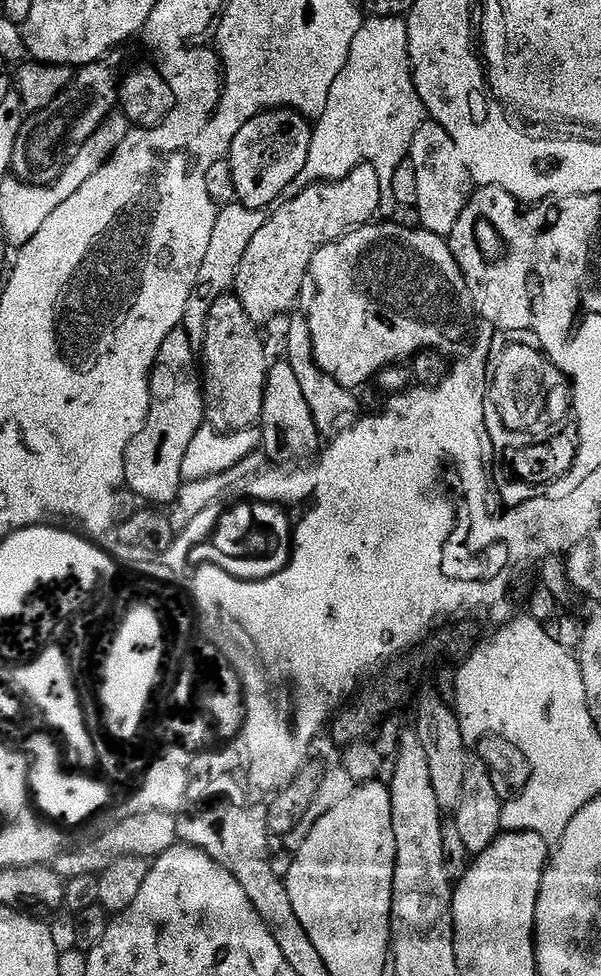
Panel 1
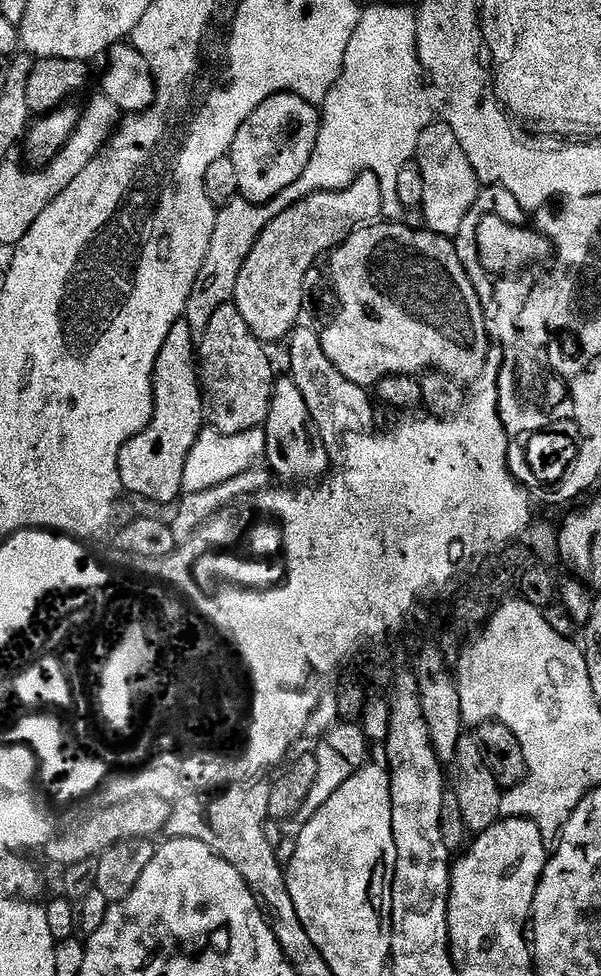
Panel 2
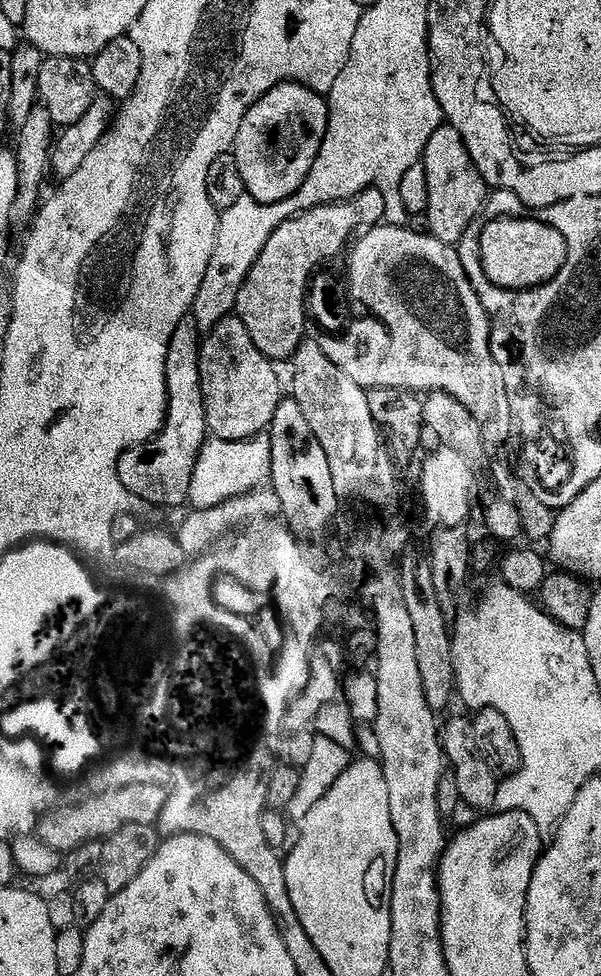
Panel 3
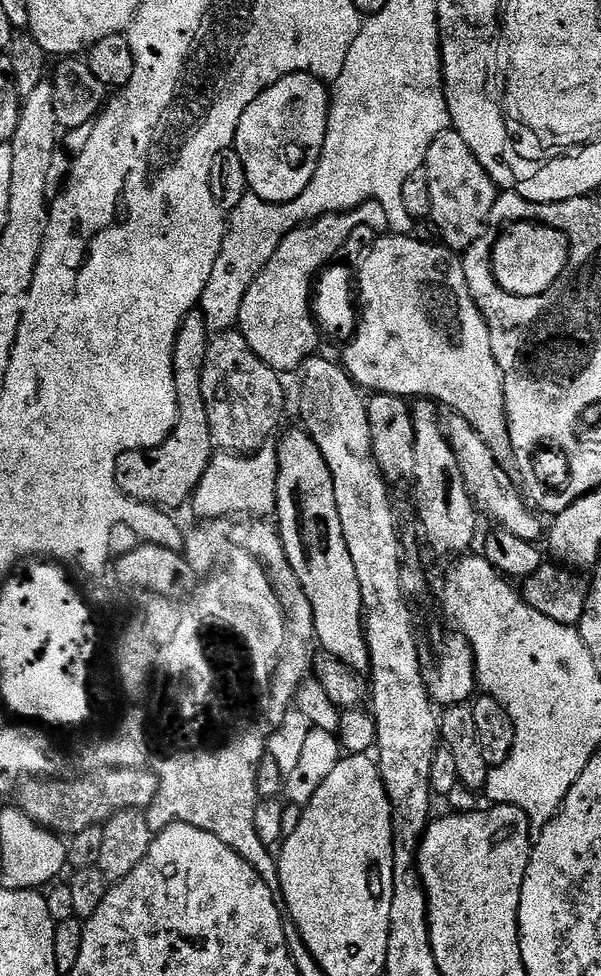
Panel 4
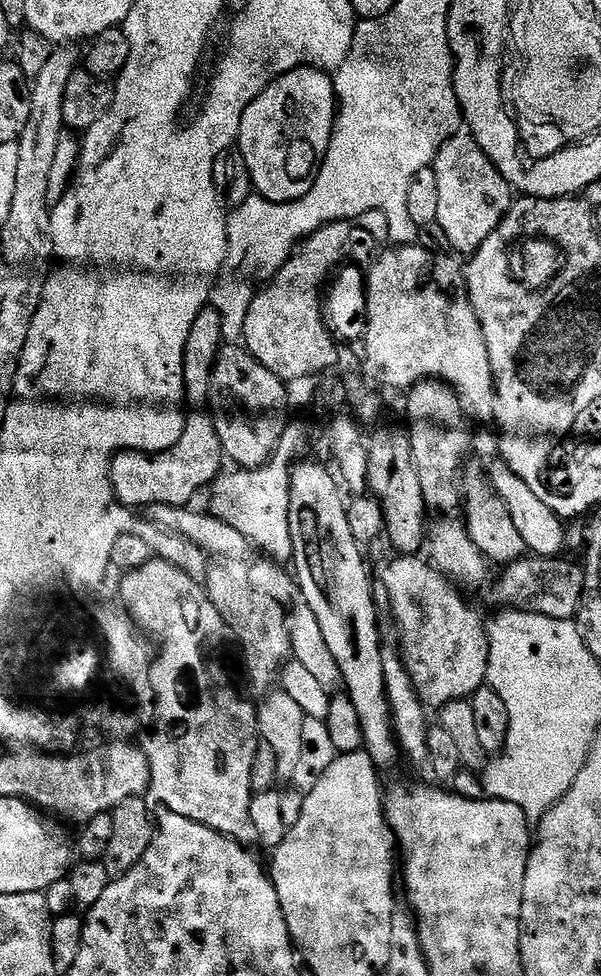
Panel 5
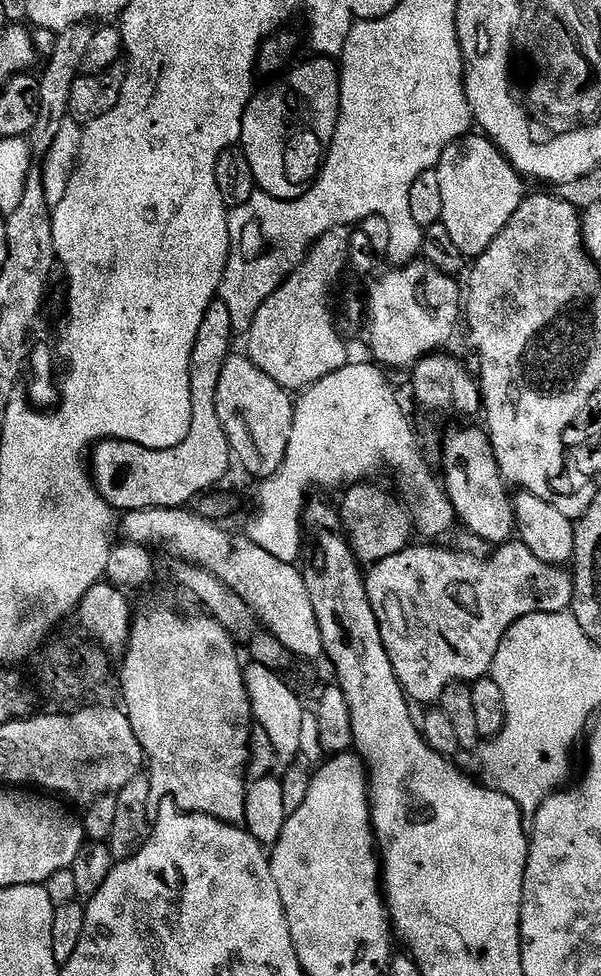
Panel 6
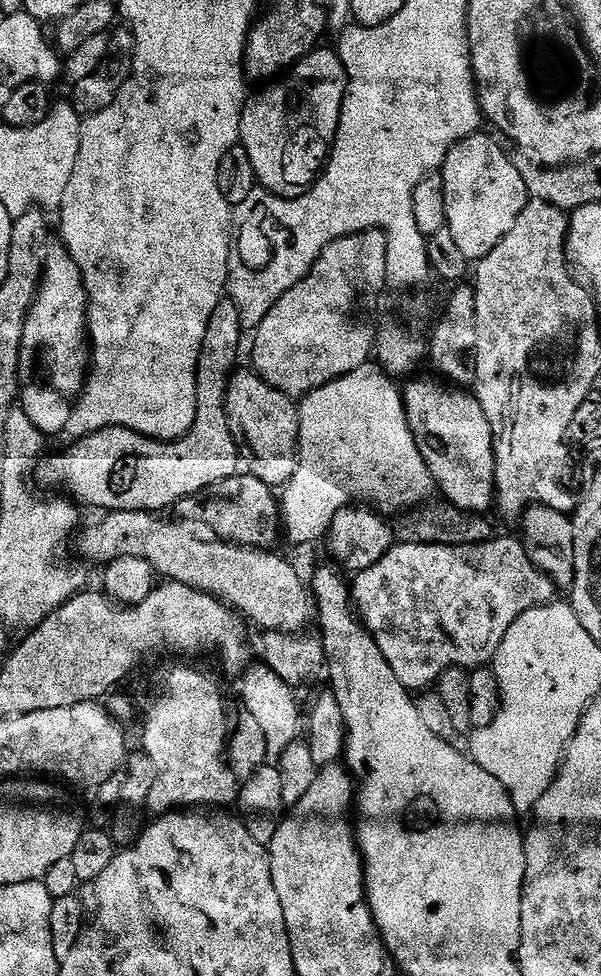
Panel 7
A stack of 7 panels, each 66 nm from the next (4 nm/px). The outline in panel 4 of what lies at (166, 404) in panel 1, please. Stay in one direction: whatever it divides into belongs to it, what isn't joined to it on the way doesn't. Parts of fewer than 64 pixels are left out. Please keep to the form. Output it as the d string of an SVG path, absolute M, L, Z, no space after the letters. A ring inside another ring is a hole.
M194 310L180 324L174 344L174 382L178 394L178 422L168 435L168 441L156 448L124 452L116 463L116 481L130 498L143 504L154 504L165 510L176 510L179 504L187 505L196 493L206 466L212 461L214 445L210 434L210 422L206 414L206 402L202 398L202 366L206 362L210 333L204 321L204 313Z

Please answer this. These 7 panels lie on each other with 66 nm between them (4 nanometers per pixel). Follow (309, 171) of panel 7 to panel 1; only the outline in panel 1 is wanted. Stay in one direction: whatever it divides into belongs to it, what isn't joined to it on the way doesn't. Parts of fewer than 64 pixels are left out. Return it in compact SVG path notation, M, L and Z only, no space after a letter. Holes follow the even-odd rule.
M270 108L247 120L226 157L232 168L235 199L248 208L261 210L267 209L267 204L275 205L292 188L302 166L306 166L312 130L308 117L292 108Z

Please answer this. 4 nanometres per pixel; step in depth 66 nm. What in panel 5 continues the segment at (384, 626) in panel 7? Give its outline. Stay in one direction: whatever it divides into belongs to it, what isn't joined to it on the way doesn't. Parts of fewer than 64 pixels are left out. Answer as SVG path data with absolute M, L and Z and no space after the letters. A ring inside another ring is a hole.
M419 555L401 556L388 564L384 572L384 592L392 607L392 620L396 623L396 636L400 639L398 653L403 660L418 698L428 710L441 710L455 700L467 700L485 687L488 678L488 630L486 620L476 608L464 601L459 587L449 580L439 568ZM525 558L515 560L503 569L500 576L500 585L496 592L500 600L509 609L518 612L533 612L546 618L558 618L559 620L572 620L579 613L582 594L584 593L584 570L579 563L571 564L565 558Z

